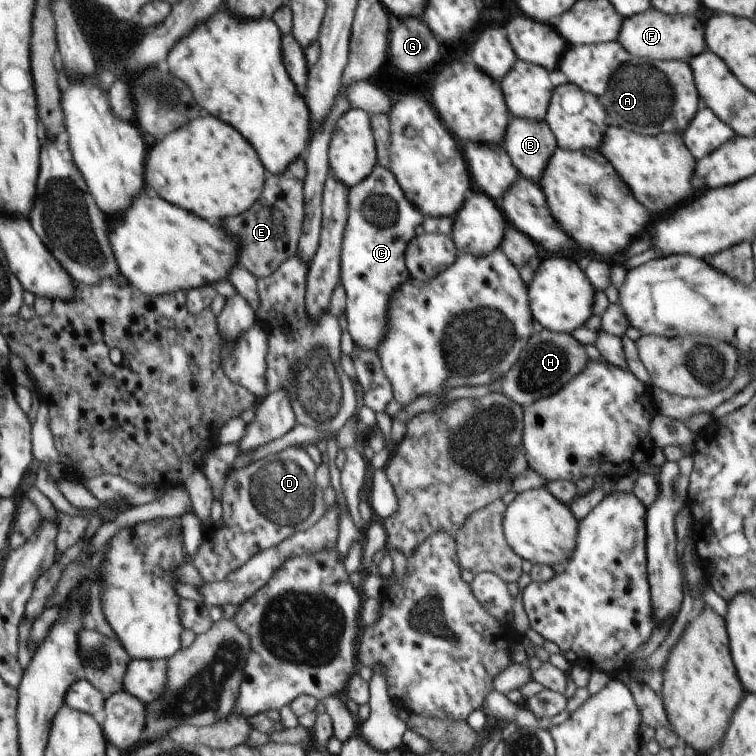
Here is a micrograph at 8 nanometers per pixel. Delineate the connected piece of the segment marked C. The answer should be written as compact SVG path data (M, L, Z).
M379 163L365 180L350 187L348 193L349 216L340 256L347 330L356 346L375 351L386 332L390 296L410 278L405 266L405 251L425 216L405 198L395 177Z

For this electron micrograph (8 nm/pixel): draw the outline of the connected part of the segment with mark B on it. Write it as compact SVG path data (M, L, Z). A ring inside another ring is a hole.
M511 116L501 145L508 152L517 172L539 183L550 156L556 150L557 140L546 121Z

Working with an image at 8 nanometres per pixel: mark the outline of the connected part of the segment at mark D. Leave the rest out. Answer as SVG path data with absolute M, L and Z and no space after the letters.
M304 446L288 447L278 454L270 454L244 468L233 469L227 477L221 496L223 514L220 523L204 527L203 542L197 554L191 559L202 581L216 583L225 580L257 553L278 546L292 534L305 532L321 520L326 512L326 506L323 504L323 492L315 482L316 470L317 467Z

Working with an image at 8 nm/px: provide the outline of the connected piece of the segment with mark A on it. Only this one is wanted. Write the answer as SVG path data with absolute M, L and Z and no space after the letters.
M642 57L622 64L610 78L606 94L599 99L606 108L609 126L648 136L684 132L702 103L688 61L656 61Z

